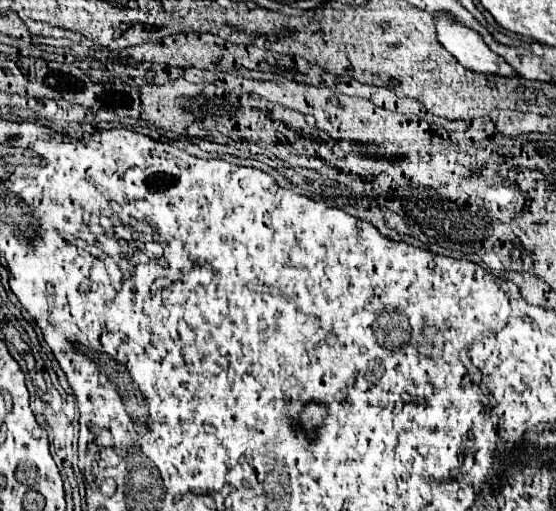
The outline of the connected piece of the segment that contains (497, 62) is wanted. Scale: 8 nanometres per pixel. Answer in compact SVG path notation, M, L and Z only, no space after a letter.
M441 17L435 21L437 35L441 45L469 71L483 75L501 75L501 77L517 77L517 71L499 55L495 55L477 31L461 27L449 17Z

